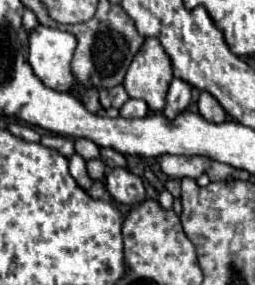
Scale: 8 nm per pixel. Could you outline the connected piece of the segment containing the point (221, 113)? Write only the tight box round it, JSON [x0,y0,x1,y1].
[198,91,226,123]

